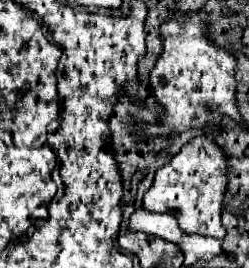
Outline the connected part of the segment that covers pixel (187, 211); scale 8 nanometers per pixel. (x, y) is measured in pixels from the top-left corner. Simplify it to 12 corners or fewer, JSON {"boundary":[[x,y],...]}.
{"boundary":[[197,136],[157,170],[143,208],[223,240],[223,150]]}

